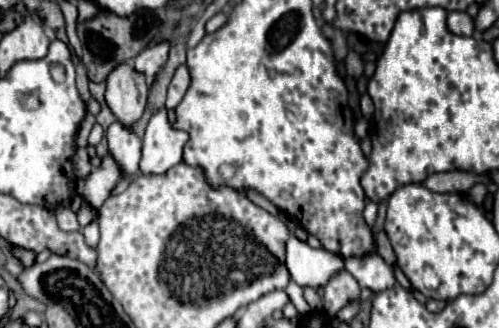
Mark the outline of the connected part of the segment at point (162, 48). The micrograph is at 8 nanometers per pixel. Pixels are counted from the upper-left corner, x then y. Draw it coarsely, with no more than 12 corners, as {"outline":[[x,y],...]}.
{"outline":[[170,41],[156,43],[138,55],[134,65],[156,75],[168,59]]}

